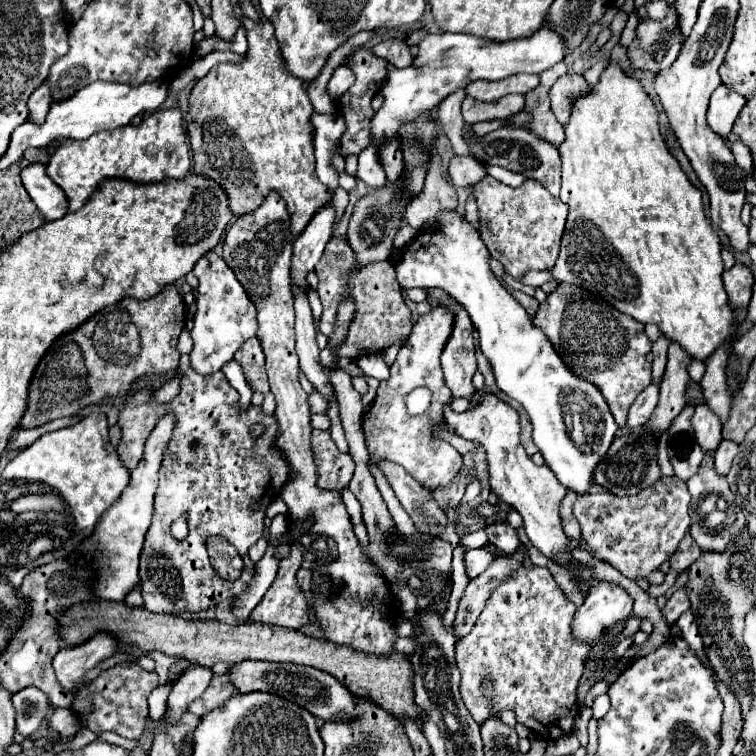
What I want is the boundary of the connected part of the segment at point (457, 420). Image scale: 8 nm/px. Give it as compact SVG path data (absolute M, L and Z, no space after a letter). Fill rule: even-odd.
M487 396L481 406L471 412L455 413L447 404L444 407L444 417L459 436L477 440L485 446L491 492L495 492L501 502L511 504L523 516L523 524L533 546L545 556L567 552L567 536L563 532L559 516L559 504L567 494L567 488L557 480L555 472L549 466L535 466L533 460L525 454L519 442L519 414L497 396Z

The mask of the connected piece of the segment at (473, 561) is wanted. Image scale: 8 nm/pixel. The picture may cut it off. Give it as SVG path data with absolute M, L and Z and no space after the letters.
M475 548L475 550L469 550L463 558L465 562L465 574L469 580L473 580L475 576L479 576L491 562L493 562L493 554L485 552L483 548Z

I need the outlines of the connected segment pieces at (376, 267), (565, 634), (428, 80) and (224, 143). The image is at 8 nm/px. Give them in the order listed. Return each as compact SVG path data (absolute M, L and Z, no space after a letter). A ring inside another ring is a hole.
M377 262L361 268L357 276L353 276L353 300L357 300L357 316L349 328L349 336L341 346L339 356L343 358L359 358L363 354L383 352L393 346L397 340L407 338L411 334L411 312L403 300L401 286L395 278L393 262Z
M519 566L491 592L473 630L455 644L455 662L461 672L461 698L477 724L483 724L489 716L495 716L501 710L513 710L519 724L527 726L545 740L557 740L573 732L575 716L579 714L575 690L591 650L587 642L575 638L571 632L575 610L575 604L567 600L551 572L539 566ZM485 678L491 678L491 690L481 686Z
M541 26L533 36L511 40L511 42L491 42L471 34L425 34L419 42L419 56L411 68L389 70L383 84L383 108L373 118L373 144L359 154L357 178L369 184L371 188L381 188L387 176L379 162L379 148L393 140L403 124L413 122L421 112L431 112L441 100L445 100L457 88L473 80L501 80L511 74L527 72L541 74L553 64L565 58L565 42L557 32Z
M243 18L243 28L247 30L249 50L243 62L215 64L203 78L199 78L189 96L189 112L185 116L187 132L191 140L195 174L215 180L227 194L229 208L235 216L247 214L263 204L269 192L281 194L291 216L293 234L299 236L311 218L331 200L331 192L317 180L315 154L313 154L313 134L311 124L313 106L309 104L307 88L285 68L285 60L279 50L279 42L273 34L273 26L267 20L253 22Z

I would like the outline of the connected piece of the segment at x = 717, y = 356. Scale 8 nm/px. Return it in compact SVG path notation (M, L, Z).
M719 348L713 356L705 360L705 374L701 378L701 388L707 406L721 418L725 420L729 414L729 400L731 392L727 390L727 376L725 376L725 364L727 364L727 350Z

